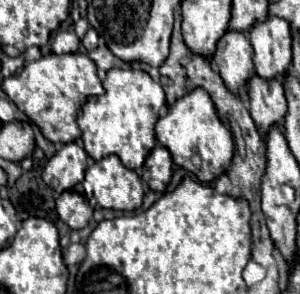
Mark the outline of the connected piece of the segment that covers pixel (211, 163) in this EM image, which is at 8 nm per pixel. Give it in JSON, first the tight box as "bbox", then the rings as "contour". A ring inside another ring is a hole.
{"bbox":[156,88,234,182],"contour":[[[194,88],[192,92],[188,92],[186,96],[178,98],[174,106],[168,108],[168,112],[164,116],[158,118],[156,122],[156,138],[162,146],[166,146],[172,154],[172,160],[190,170],[192,174],[198,176],[200,182],[212,182],[216,176],[224,174],[232,162],[232,150],[234,150],[234,142],[232,142],[232,134],[230,130],[220,122],[218,112],[210,100],[210,94],[204,88]],[[194,150],[200,154],[200,166],[192,164],[192,154]]]}

